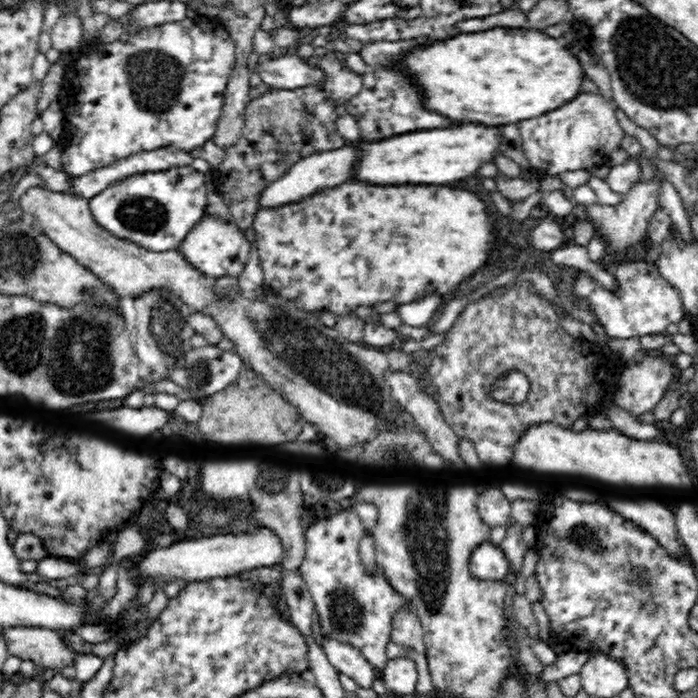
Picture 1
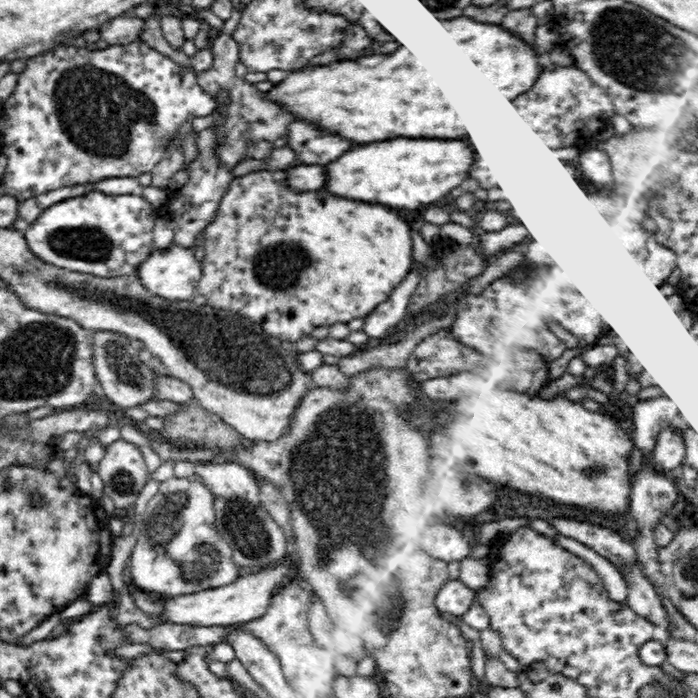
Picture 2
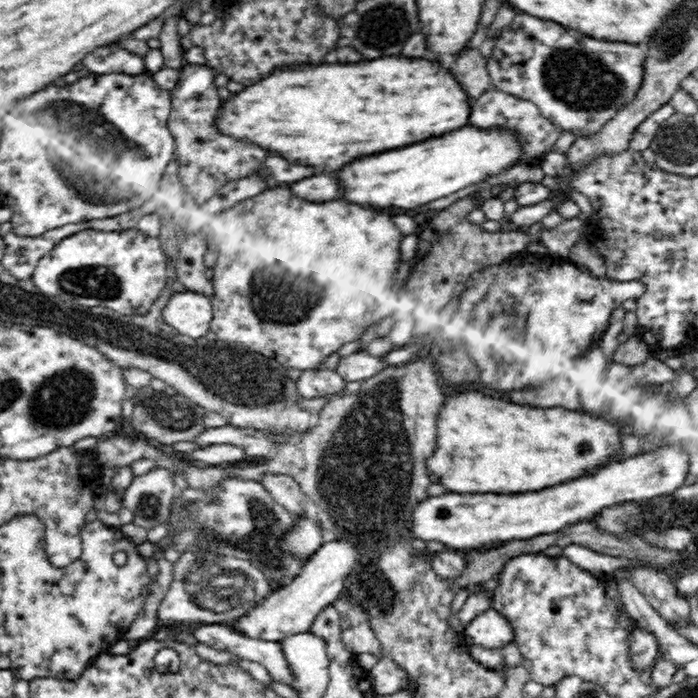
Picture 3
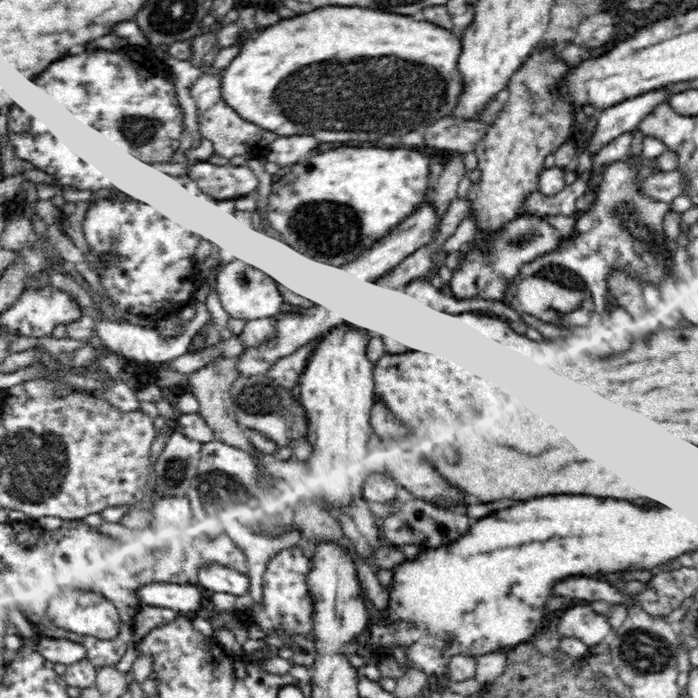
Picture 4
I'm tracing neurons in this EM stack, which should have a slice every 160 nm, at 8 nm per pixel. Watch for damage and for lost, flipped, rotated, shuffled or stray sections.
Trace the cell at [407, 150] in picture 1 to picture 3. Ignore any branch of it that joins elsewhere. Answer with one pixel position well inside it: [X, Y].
[408, 178]

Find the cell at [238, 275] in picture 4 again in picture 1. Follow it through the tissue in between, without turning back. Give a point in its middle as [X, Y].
[216, 245]

